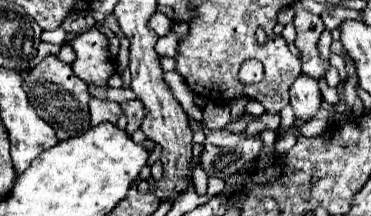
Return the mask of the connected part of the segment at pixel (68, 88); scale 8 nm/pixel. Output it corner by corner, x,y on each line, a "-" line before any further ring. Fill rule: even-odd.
46,56
24,80
24,90
28,94
30,104
38,112
38,116
48,122
56,130
58,140
68,140
80,136
90,128
90,112
88,112
88,86
80,80
72,66
60,62
56,56

